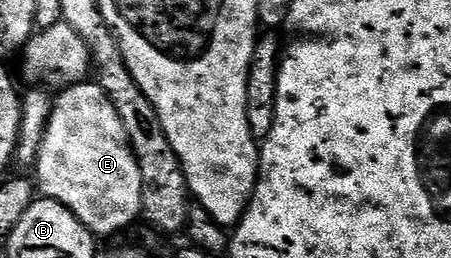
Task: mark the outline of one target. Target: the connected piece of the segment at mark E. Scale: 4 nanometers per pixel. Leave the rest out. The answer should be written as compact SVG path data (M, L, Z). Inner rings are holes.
M87 80L78 82L75 86L65 87L61 91L62 95L57 95L54 101L54 111L50 114L48 120L48 128L44 132L44 140L40 144L40 152L36 163L36 171L38 170L38 178L36 177L36 186L45 197L56 200L60 204L64 204L64 208L68 208L81 220L81 222L90 229L90 233L95 236L101 234L114 234L117 230L122 230L125 226L130 226L134 221L139 221L142 212L142 177L140 176L140 168L136 156L130 147L128 136L124 132L124 124L120 124L120 116L116 112L116 108L112 104L110 97L102 91L97 81Z

